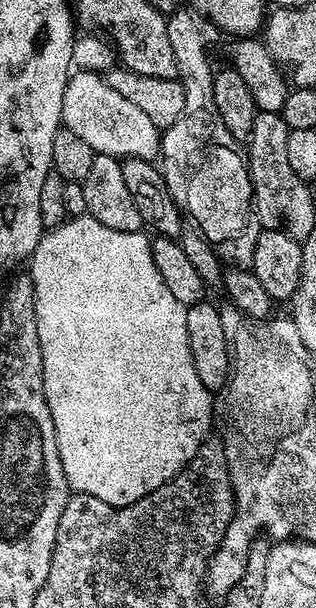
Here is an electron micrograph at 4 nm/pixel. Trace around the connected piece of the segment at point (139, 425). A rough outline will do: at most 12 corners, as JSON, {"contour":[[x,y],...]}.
{"contour":[[147,232],[30,258],[69,490],[129,505],[214,429]]}

